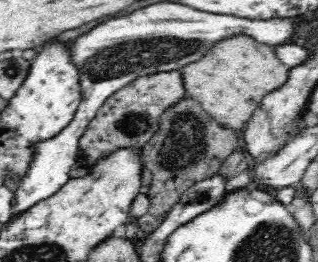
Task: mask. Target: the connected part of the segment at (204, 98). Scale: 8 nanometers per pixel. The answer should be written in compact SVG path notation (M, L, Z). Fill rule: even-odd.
M239 34L219 40L219 44L213 44L203 58L178 71L187 94L199 100L203 110L223 126L240 133L259 106L259 100L285 84L290 67L275 58L275 50L269 44L259 44L255 38Z

